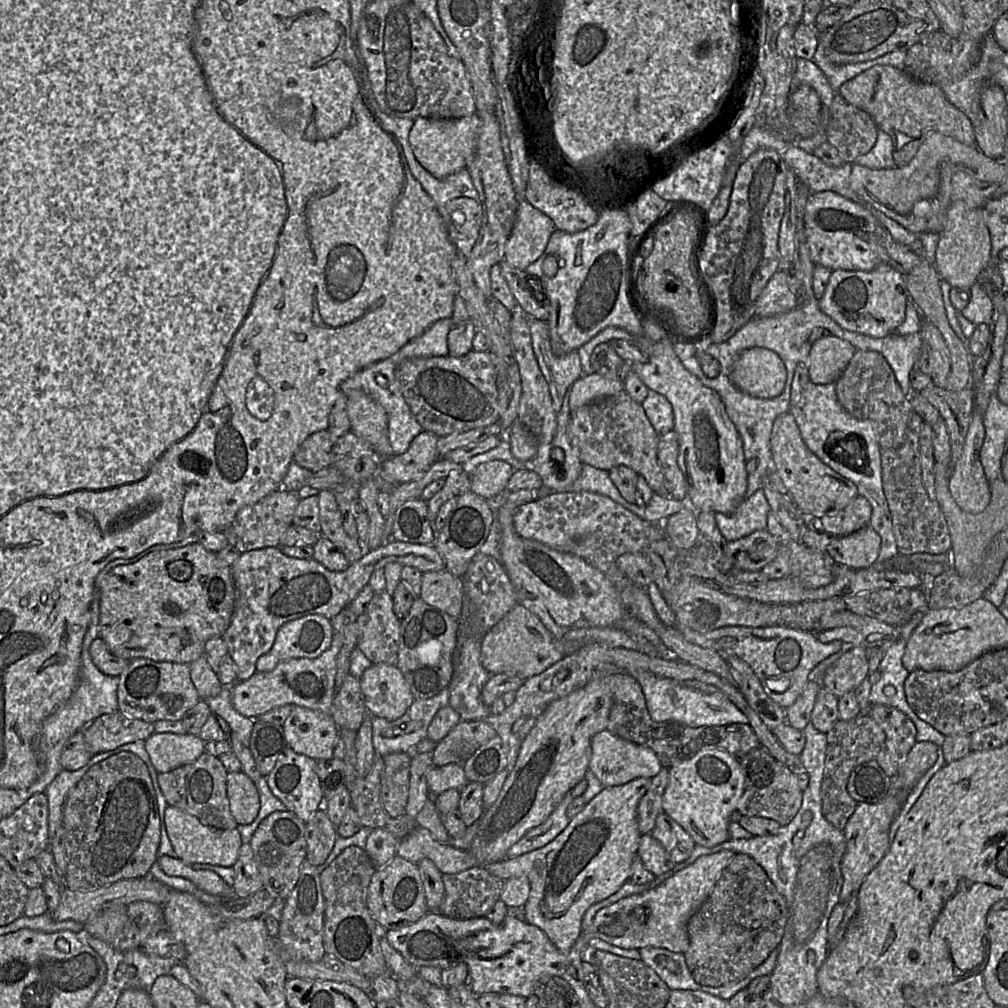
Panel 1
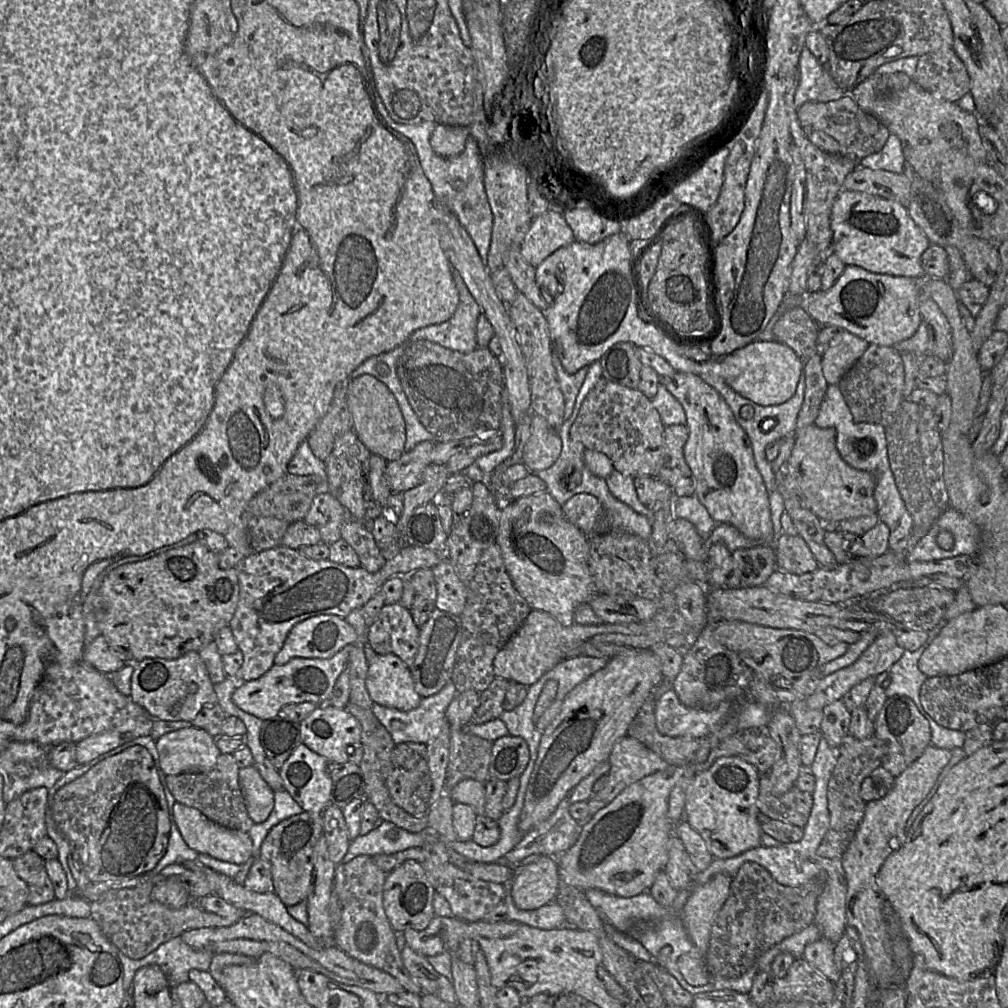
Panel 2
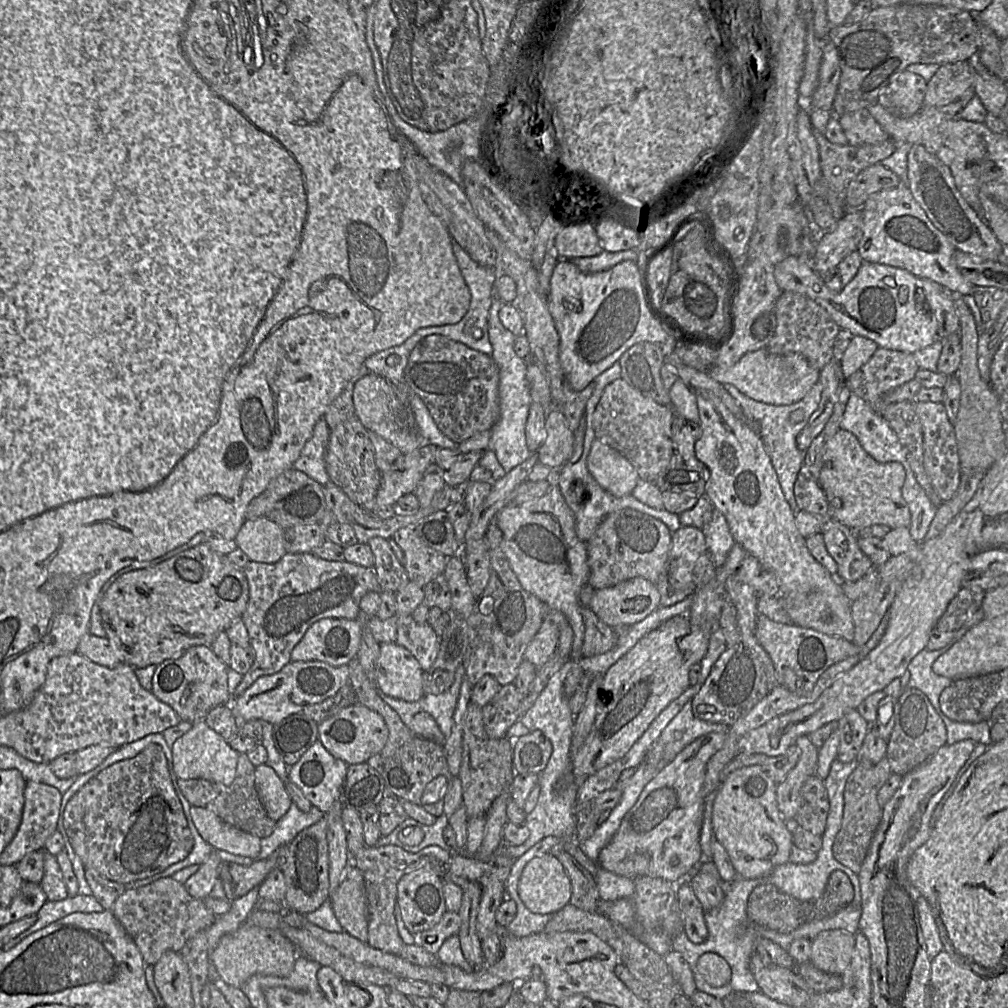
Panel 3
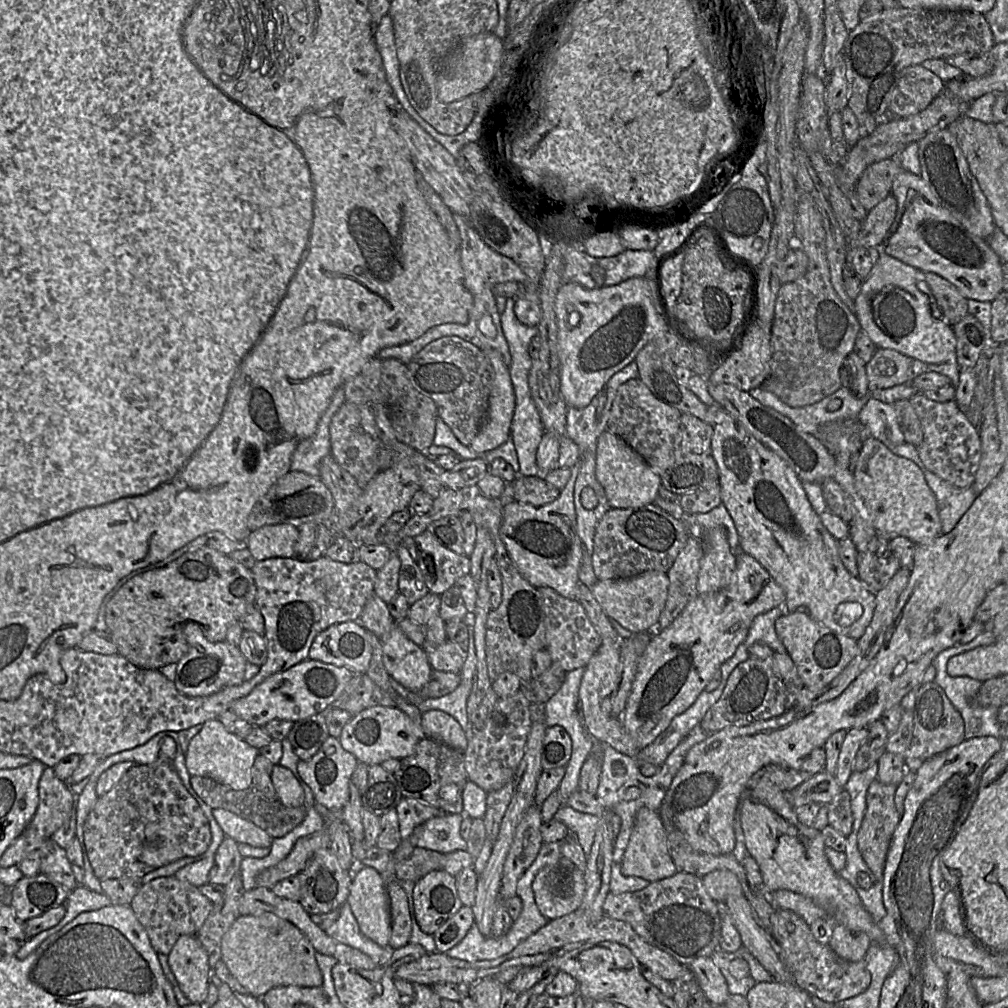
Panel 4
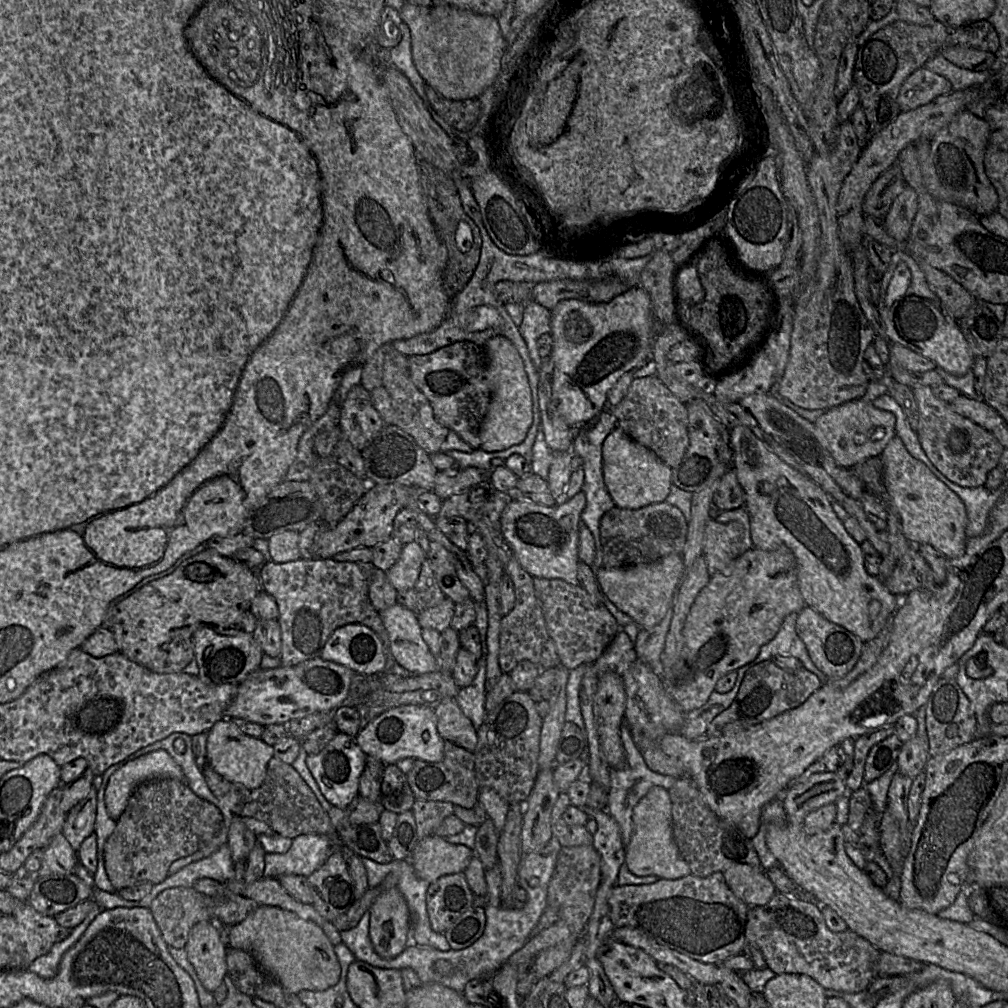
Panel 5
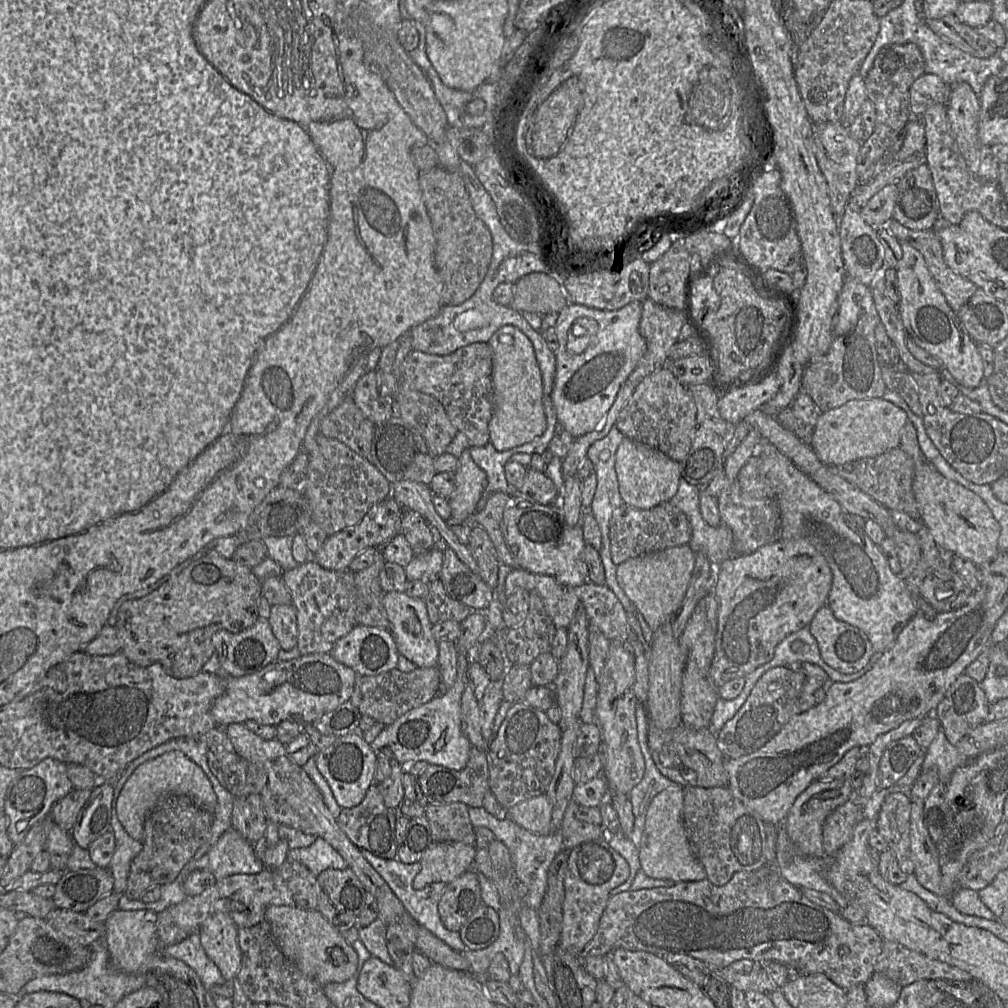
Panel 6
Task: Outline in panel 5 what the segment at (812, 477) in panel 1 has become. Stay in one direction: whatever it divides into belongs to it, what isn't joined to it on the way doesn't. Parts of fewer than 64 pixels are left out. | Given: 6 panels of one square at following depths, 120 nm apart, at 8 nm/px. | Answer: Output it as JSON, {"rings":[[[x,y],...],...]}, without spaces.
{"rings":[[[895,436],[880,454],[883,463],[883,481],[895,507],[902,532],[913,544],[928,544],[948,558],[965,553],[968,536],[966,507],[961,498],[939,480],[920,460],[906,449],[901,438]]]}

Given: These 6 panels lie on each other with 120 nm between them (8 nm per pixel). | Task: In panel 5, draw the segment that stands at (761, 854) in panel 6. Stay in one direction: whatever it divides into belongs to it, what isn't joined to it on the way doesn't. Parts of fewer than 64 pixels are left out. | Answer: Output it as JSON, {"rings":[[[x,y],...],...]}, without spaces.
{"rings":[[[690,778],[677,779],[669,789],[669,795],[673,837],[692,875],[708,877],[739,864],[760,866],[751,838],[746,837],[734,824],[719,818],[704,802],[696,784]]]}

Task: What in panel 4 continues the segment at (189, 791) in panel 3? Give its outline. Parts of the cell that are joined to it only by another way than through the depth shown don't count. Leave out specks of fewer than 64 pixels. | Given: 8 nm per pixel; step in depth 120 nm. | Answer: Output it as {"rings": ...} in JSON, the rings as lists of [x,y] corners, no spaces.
{"rings":[[[259,754],[251,768],[251,784],[244,790],[234,790],[202,776],[191,776],[190,784],[195,793],[212,809],[229,811],[252,822],[273,839],[282,838],[303,822],[307,814],[307,805],[289,808],[279,801],[271,779],[273,767],[273,763]]]}

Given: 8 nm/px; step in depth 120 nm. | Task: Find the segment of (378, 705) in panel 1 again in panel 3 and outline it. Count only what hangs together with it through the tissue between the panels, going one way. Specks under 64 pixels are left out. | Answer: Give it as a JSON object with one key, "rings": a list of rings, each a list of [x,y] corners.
{"rings":[[[395,642],[381,644],[375,674],[382,694],[408,702],[418,701],[425,694],[423,672],[408,649]]]}

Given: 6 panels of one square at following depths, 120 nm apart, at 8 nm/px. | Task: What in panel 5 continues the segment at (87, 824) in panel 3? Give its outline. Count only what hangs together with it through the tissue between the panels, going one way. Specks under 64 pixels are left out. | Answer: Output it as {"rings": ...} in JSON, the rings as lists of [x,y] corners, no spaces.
{"rings":[[[157,777],[140,783],[131,794],[125,810],[116,821],[112,834],[103,847],[103,861],[107,876],[115,890],[133,886],[142,881],[153,884],[169,876],[170,865],[204,848],[221,829],[219,809],[195,794],[183,780]]]}

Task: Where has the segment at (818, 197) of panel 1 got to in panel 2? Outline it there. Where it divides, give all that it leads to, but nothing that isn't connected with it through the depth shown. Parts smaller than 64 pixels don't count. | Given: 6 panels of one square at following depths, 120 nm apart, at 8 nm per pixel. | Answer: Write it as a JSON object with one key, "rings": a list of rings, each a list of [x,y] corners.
{"rings":[[[842,190],[833,203],[830,225],[831,252],[846,266],[914,279],[927,275],[921,256],[932,243],[914,222],[908,208],[899,202],[864,192]]]}

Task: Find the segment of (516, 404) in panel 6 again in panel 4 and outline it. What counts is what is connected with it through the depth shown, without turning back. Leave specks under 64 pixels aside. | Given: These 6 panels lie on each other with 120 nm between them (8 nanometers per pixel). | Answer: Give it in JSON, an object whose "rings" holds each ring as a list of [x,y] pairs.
{"rings":[[[496,349],[483,351],[493,367],[494,379],[484,420],[477,436],[469,445],[477,454],[496,449],[510,438],[510,427],[516,406],[507,362]]]}

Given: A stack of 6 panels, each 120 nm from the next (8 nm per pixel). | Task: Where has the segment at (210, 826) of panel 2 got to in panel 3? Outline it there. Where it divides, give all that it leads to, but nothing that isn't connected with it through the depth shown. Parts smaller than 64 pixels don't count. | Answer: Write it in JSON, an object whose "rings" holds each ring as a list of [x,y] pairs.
{"rings":[[[190,807],[189,817],[199,835],[214,850],[257,859],[261,849],[261,838],[258,836],[224,822],[203,807]]]}

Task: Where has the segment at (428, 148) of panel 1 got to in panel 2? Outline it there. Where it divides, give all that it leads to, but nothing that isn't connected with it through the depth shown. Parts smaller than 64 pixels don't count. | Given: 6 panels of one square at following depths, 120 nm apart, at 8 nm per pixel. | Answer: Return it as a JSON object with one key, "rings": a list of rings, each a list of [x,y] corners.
{"rings":[[[436,124],[430,137],[430,144],[436,154],[450,158],[464,150],[468,135],[467,126]]]}

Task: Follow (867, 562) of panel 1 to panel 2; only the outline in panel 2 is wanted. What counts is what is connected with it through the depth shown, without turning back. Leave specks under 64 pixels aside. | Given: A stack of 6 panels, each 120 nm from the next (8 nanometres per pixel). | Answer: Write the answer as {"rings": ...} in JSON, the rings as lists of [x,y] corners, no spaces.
{"rings":[[[879,522],[871,530],[858,536],[848,551],[854,558],[881,556],[889,551],[889,535],[889,527]]]}

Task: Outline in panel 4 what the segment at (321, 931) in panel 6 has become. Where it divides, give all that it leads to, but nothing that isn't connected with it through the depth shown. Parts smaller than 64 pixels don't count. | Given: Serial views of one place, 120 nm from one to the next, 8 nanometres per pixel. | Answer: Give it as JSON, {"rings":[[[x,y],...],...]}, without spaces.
{"rings":[[[270,912],[238,916],[221,941],[221,960],[238,982],[256,997],[279,986],[322,985],[323,975],[316,961],[316,953],[308,938],[294,924]]]}

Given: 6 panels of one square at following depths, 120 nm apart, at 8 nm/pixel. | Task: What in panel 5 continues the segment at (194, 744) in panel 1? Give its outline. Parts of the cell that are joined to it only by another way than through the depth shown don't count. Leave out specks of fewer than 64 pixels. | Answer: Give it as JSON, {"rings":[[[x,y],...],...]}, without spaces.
{"rings":[[[230,719],[217,721],[207,732],[207,763],[225,779],[246,788],[259,787],[266,776],[268,762],[274,757],[273,746],[260,738],[243,733]]]}

